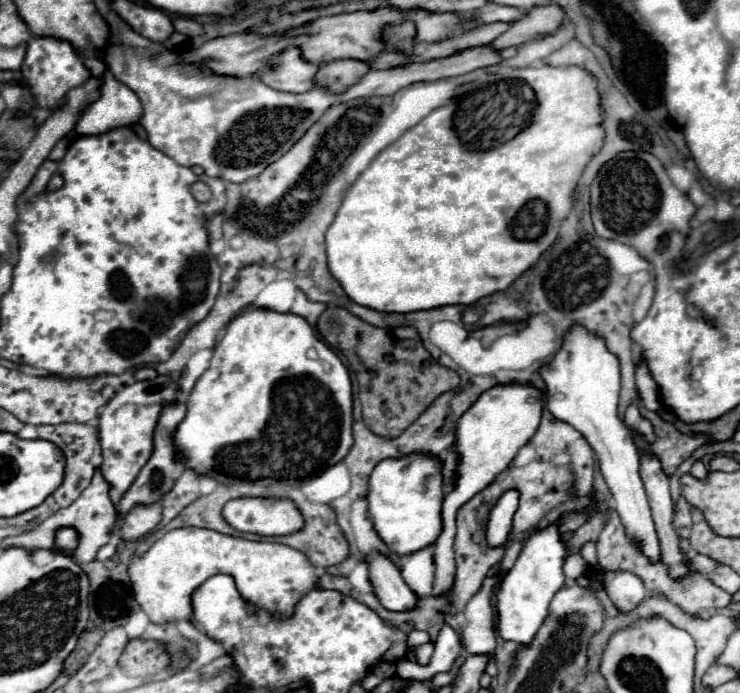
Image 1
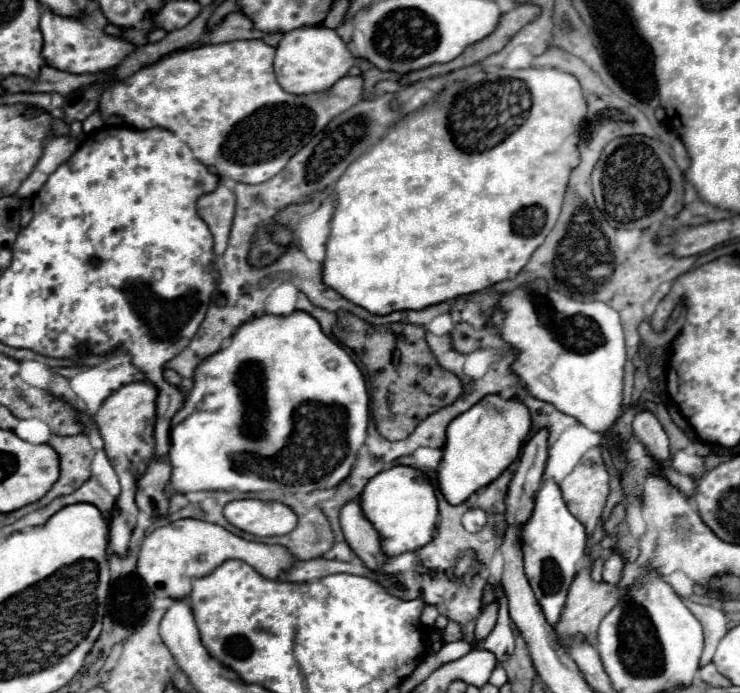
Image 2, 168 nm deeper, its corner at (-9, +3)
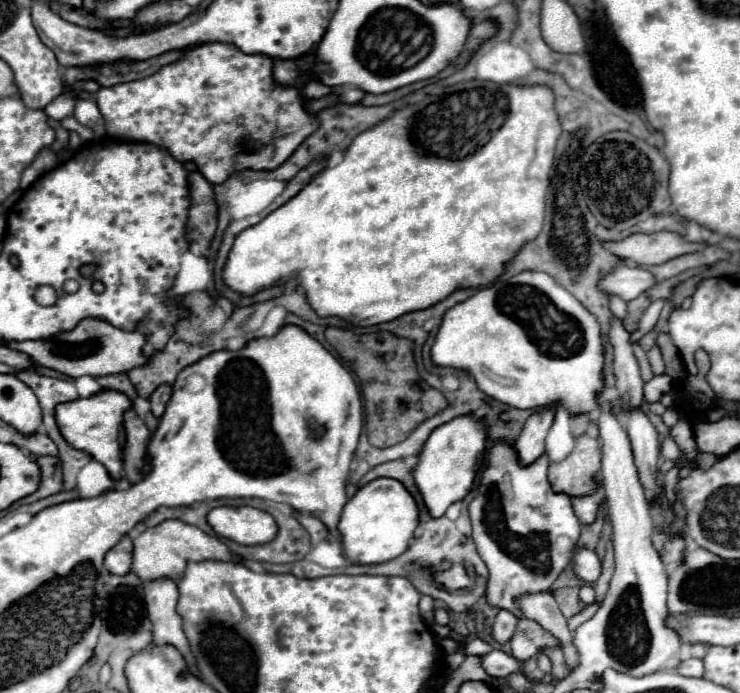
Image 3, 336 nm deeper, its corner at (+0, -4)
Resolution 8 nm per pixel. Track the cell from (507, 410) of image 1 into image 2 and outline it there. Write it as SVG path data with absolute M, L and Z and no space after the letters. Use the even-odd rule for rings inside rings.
M497 394L485 396L473 408L453 418L445 432L443 458L437 468L437 484L445 500L461 504L473 492L493 482L517 458L529 428L529 410L519 400L503 400Z

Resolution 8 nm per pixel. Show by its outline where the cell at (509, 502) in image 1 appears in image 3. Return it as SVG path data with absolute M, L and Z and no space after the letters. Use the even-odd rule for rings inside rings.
M552 407L528 417L520 437L514 443L520 465L524 465L524 467L532 465L540 455L544 455L544 441L546 441L548 429L552 425L552 419L554 419Z

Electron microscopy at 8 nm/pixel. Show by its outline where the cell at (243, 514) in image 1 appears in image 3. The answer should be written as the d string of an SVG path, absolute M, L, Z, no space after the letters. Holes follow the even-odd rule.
M216 507L208 513L210 527L226 539L242 545L270 543L276 537L276 521L254 507Z

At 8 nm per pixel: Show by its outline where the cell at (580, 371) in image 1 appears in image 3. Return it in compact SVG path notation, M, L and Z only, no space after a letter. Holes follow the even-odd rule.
M524 271L516 277L506 279L506 281L496 281L490 287L480 289L468 301L458 303L452 309L448 309L444 319L442 319L440 331L436 335L436 341L432 345L432 361L436 365L446 365L446 367L456 367L456 369L468 371L476 379L480 391L484 391L488 397L492 397L496 401L502 401L510 407L516 407L516 409L532 409L532 407L554 405L554 407L566 409L572 417L586 415L586 413L596 411L600 407L600 395L602 395L602 389L604 389L604 373L602 373L604 371L604 337L602 337L602 329L600 329L598 319L574 295L570 295L564 287L560 287L550 275L544 275L544 273L538 273L538 271Z

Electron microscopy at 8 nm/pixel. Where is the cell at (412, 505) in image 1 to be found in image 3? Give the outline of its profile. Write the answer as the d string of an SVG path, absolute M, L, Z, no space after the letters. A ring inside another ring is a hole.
M374 479L358 489L358 493L344 505L340 517L340 535L342 549L346 557L354 563L386 563L402 555L410 539L414 537L414 529L418 527L418 503L406 491L406 487L398 479Z

